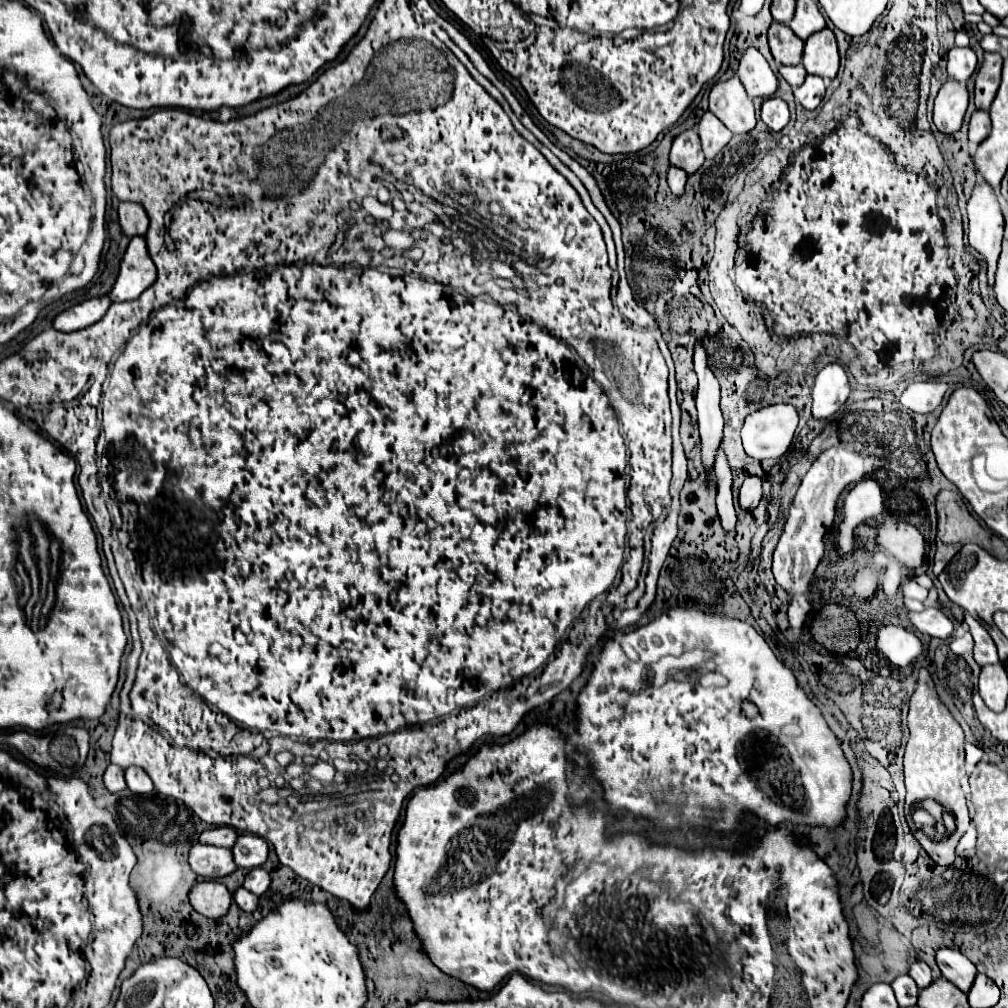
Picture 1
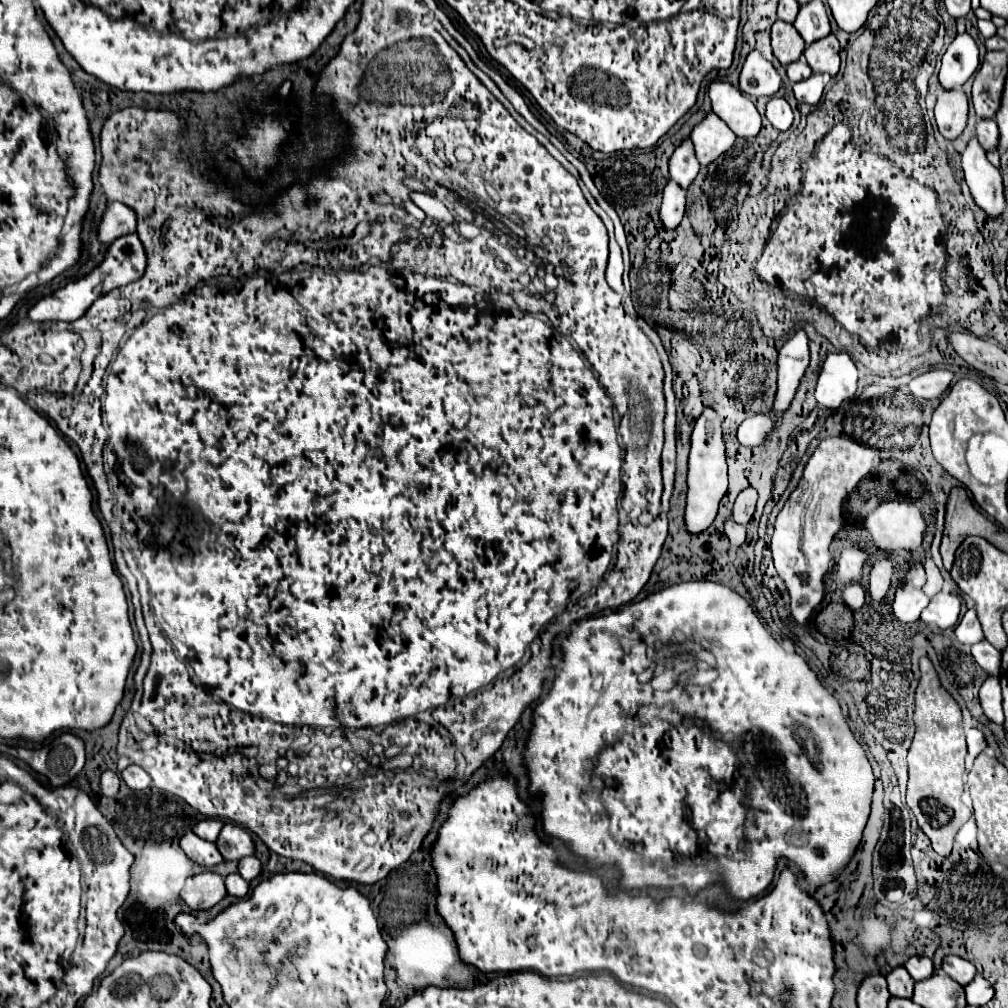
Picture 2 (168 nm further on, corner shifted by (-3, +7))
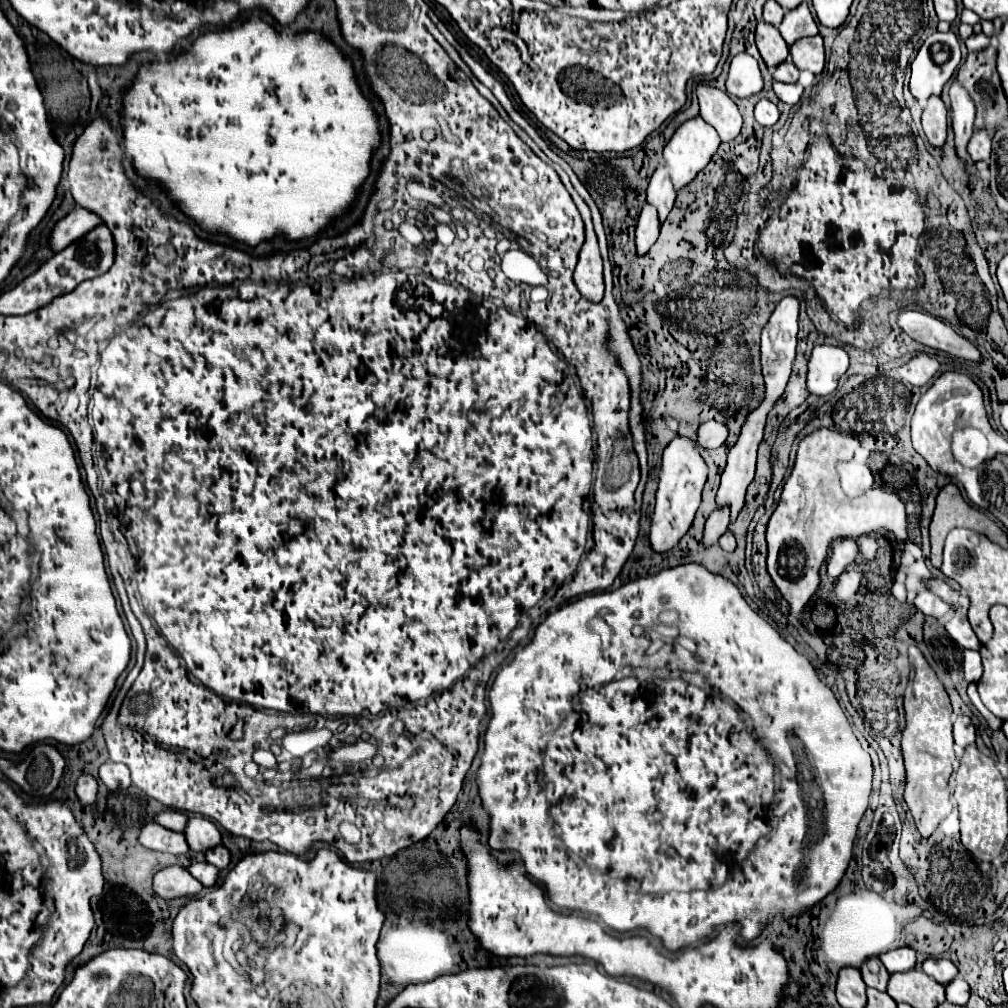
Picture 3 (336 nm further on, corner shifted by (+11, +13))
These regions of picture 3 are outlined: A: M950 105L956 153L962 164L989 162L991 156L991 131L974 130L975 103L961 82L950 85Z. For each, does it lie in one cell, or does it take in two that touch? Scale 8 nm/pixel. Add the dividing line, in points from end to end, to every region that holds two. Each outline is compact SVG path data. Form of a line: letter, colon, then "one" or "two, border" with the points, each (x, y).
A: two, border (975, 130), (966, 145), (966, 152), (971, 162)

